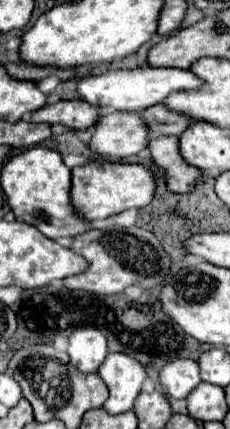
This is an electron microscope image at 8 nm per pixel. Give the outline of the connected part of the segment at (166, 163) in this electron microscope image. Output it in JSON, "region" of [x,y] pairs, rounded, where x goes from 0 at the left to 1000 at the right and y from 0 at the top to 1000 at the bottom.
{"region":[[[670,319],[652,329],[661,371],[687,389],[722,399],[722,431],[748,450],[826,450],[843,445],[852,422],[878,413],[878,399],[809,380],[774,352],[774,319]]]}

